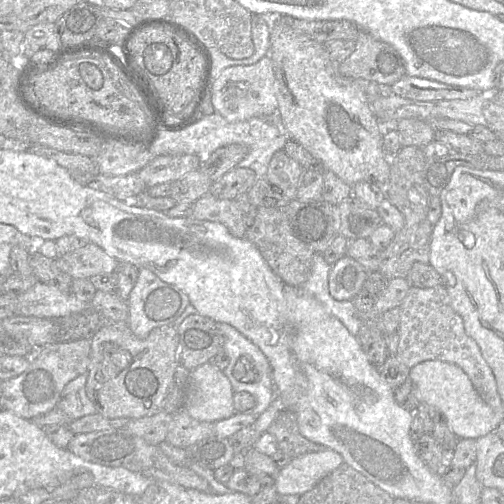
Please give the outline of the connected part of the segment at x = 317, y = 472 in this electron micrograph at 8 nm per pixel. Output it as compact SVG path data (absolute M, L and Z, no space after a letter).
M328 448L296 457L280 469L275 482L276 490L282 496L301 496L342 463L342 456Z

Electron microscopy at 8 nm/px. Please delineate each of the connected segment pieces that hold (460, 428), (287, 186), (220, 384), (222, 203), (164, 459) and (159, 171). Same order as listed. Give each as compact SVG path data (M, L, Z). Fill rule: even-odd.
M427 360L411 368L409 378L414 384L419 402L439 411L449 429L459 439L478 439L495 431L499 425L491 407L481 398L467 374L457 365L440 360Z
M279 150L270 160L265 178L280 191L284 202L288 202L296 198L297 188L304 171L304 168L284 150Z
M208 362L189 372L183 410L198 421L216 423L236 413L233 395L224 372Z
M208 192L195 201L192 217L221 223L236 238L246 235L246 225L235 200L218 199Z
M125 427L74 435L66 449L88 462L107 467L123 467L145 477L212 494L207 480L188 466L174 464L159 446L148 444L144 439L131 434Z
M162 155L154 157L138 171L147 187L175 182L187 173L198 169L202 159L197 155Z

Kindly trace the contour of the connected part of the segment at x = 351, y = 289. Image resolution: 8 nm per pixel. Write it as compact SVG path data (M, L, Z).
M345 255L330 269L328 288L331 296L338 301L352 300L362 288L367 275L361 264Z

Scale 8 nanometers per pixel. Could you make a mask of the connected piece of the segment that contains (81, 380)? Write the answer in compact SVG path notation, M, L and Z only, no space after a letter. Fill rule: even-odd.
M88 373L70 381L63 389L56 408L64 412L71 421L97 413L86 393Z

